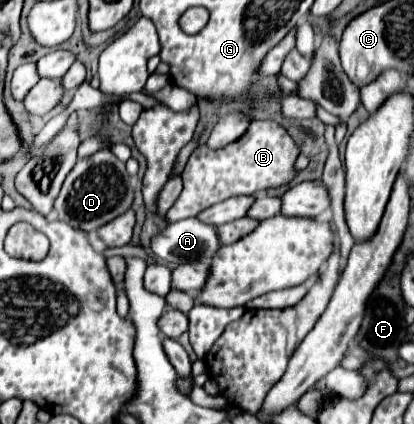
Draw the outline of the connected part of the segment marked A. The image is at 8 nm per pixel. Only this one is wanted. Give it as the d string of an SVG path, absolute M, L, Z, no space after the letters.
M196 217L182 219L182 221L176 221L176 223L168 223L164 231L160 231L158 235L154 235L150 239L152 255L158 261L166 261L166 263L174 263L174 265L202 263L202 259L212 259L214 253L218 251L218 247L220 247L220 243L218 243L214 227L206 225L206 223L200 223Z

